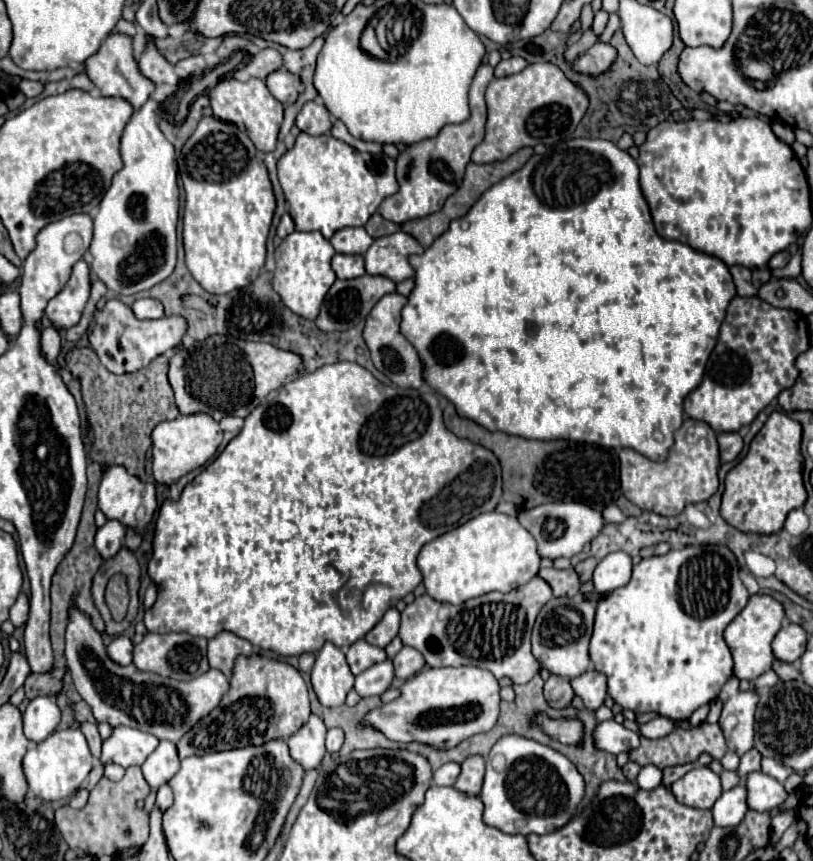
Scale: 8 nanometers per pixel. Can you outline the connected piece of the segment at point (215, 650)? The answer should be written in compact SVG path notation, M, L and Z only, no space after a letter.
M221 630L217 636L213 636L209 640L209 648L207 648L207 658L209 658L209 666L221 670L225 676L231 674L233 670L233 658L239 654L253 654L253 646L249 640L235 636L233 632Z

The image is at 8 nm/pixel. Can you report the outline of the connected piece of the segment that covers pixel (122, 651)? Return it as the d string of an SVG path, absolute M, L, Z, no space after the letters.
M117 636L113 638L113 642L107 646L107 654L109 658L113 658L117 664L127 666L133 660L133 642L127 636Z

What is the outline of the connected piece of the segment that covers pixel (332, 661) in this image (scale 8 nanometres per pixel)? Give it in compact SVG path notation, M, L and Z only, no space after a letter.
M327 642L315 652L311 684L323 706L341 706L347 692L353 688L353 680L355 676L351 674L341 648Z

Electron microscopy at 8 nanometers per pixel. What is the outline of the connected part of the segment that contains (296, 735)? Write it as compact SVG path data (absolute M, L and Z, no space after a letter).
M311 714L309 720L289 736L289 750L305 770L311 770L321 764L325 754L325 734L325 722L319 716Z

